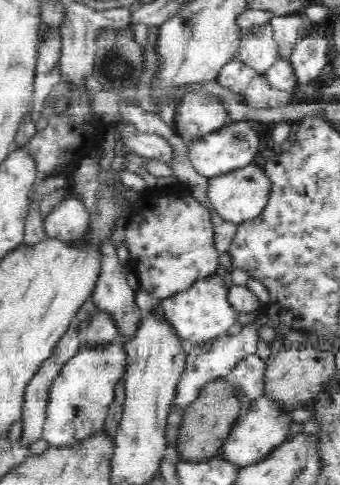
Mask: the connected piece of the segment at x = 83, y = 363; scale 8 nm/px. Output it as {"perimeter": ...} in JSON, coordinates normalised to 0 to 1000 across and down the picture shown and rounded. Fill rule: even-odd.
{"perimeter":[[[347,709],[306,711],[294,720],[238,718],[174,769],[141,800],[126,849],[124,899],[156,920],[197,920],[247,905],[268,889],[300,882],[318,833],[335,823],[335,796],[362,779],[371,724]]]}

